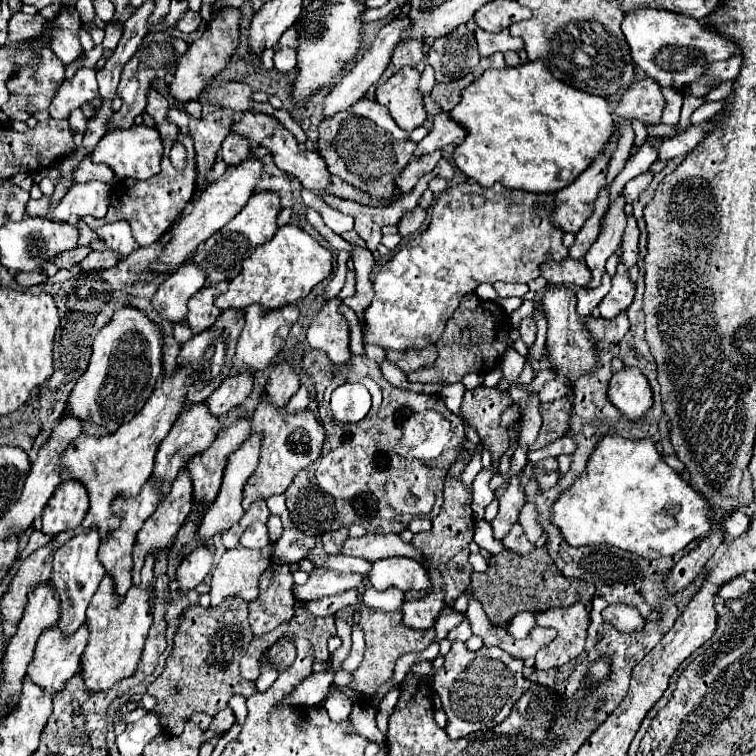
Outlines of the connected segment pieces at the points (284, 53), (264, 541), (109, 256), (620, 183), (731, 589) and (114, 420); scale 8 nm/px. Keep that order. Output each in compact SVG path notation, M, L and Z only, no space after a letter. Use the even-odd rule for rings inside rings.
M276 49L274 55L274 69L276 71L292 71L296 65L296 51L294 49Z
M254 523L250 529L246 529L244 535L240 537L240 545L242 547L266 547L266 545L270 545L266 525Z
M92 251L80 265L84 271L88 269L108 269L118 263L118 253L114 251Z
M644 143L644 145L640 147L640 151L628 159L626 167L622 169L622 173L614 179L614 183L612 183L612 187L610 187L610 199L618 197L618 193L624 189L624 185L626 185L630 179L634 179L636 175L640 175L642 171L646 171L656 159L658 159L658 153L656 153L648 143Z
M736 577L734 581L730 579L728 583L724 583L722 587L720 587L720 595L722 595L722 599L724 601L732 601L732 599L738 599L738 597L742 597L746 591L750 591L752 589L752 583L750 581L746 581L744 577Z
M132 305L120 307L108 325L104 325L92 345L92 357L88 363L88 369L84 371L84 375L78 379L78 383L74 385L70 399L68 399L68 411L74 413L76 417L82 417L84 421L84 433L90 435L106 435L114 429L118 429L122 423L130 421L130 417L134 417L134 413L138 413L138 409L142 409L142 405L146 403L146 399L150 397L150 393L156 387L158 377L162 375L162 333L160 327L148 319L148 315Z

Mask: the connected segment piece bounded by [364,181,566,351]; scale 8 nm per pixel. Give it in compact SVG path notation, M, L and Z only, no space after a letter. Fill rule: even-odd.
M466 181L440 193L432 207L432 221L426 233L414 237L412 245L400 247L374 275L374 299L364 311L364 343L374 343L394 351L430 347L442 335L444 325L458 307L460 299L474 291L480 283L528 283L540 275L540 265L544 261L562 261L566 257L566 247L562 245L562 233L550 225L552 209L554 195L522 193L506 189L500 183L484 189L476 181ZM470 193L486 195L486 203L474 209Z

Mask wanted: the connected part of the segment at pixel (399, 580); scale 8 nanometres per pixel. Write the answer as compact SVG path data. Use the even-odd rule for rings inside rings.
M386 557L372 563L372 569L368 571L368 579L374 589L382 591L390 585L398 587L400 591L416 589L424 591L430 587L428 573L422 563L410 557Z

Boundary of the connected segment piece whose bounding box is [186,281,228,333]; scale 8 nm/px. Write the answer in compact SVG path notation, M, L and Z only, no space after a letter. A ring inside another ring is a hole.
M220 281L218 285L212 285L212 287L202 287L198 293L194 293L194 297L190 297L188 301L188 323L190 323L190 329L194 333L200 333L202 329L208 329L218 313L221 310L214 305L214 299L218 297L218 293L224 293L228 289L228 281Z

